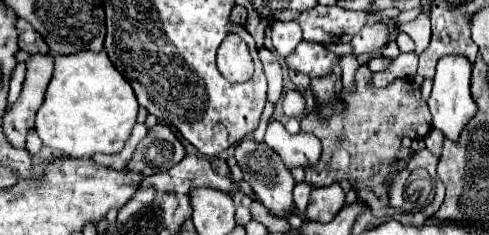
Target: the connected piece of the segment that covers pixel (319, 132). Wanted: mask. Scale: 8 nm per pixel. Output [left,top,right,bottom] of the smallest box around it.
[301,65,431,217]

